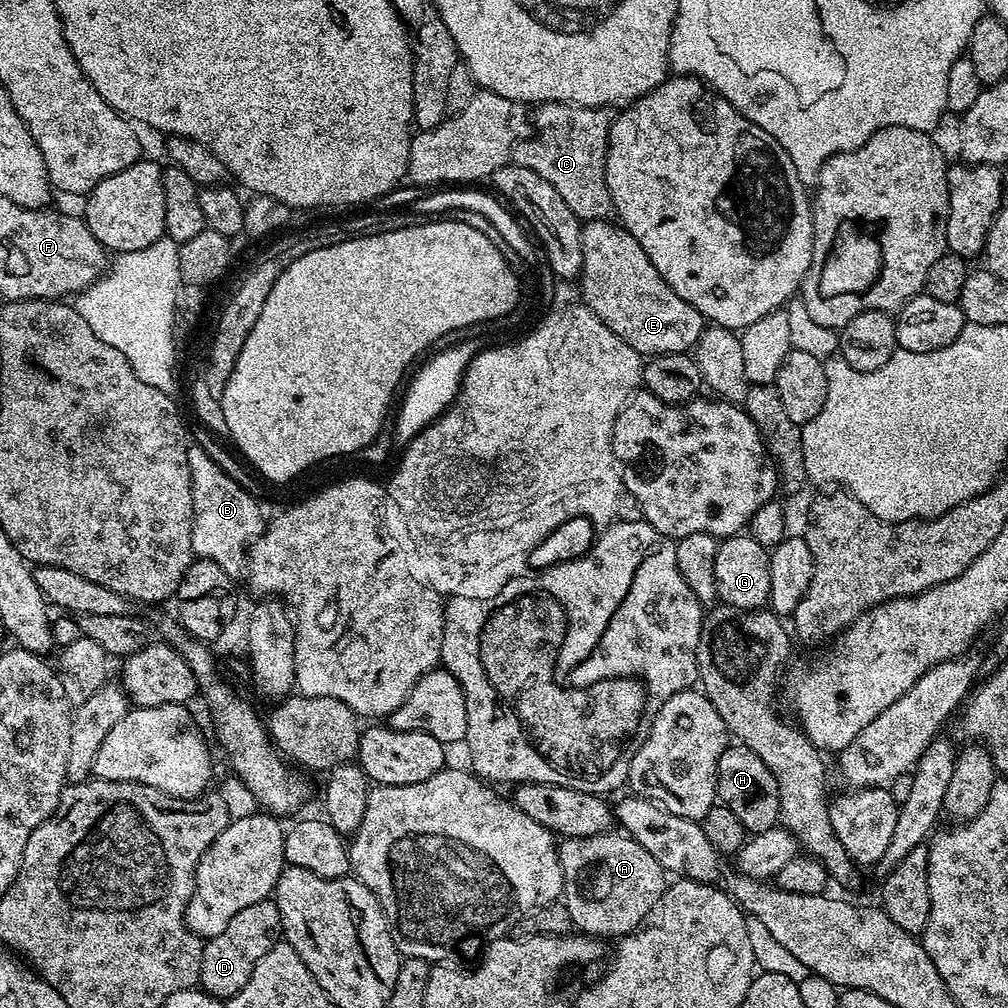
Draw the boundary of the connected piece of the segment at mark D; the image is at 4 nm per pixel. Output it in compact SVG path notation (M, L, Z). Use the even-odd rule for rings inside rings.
M275 899L254 902L254 906L238 910L222 934L214 934L204 940L199 987L221 1002L238 994L238 990L250 982L250 974L254 974L254 966L258 966L262 954L266 954L266 950L277 943L280 935L280 911Z

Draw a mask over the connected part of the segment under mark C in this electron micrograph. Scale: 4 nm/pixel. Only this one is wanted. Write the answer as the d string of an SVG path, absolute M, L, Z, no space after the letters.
M571 102L539 105L534 112L534 134L512 149L512 160L542 174L581 222L608 220L614 212L606 186L606 150L612 125L612 116L606 113L604 108L582 108Z

